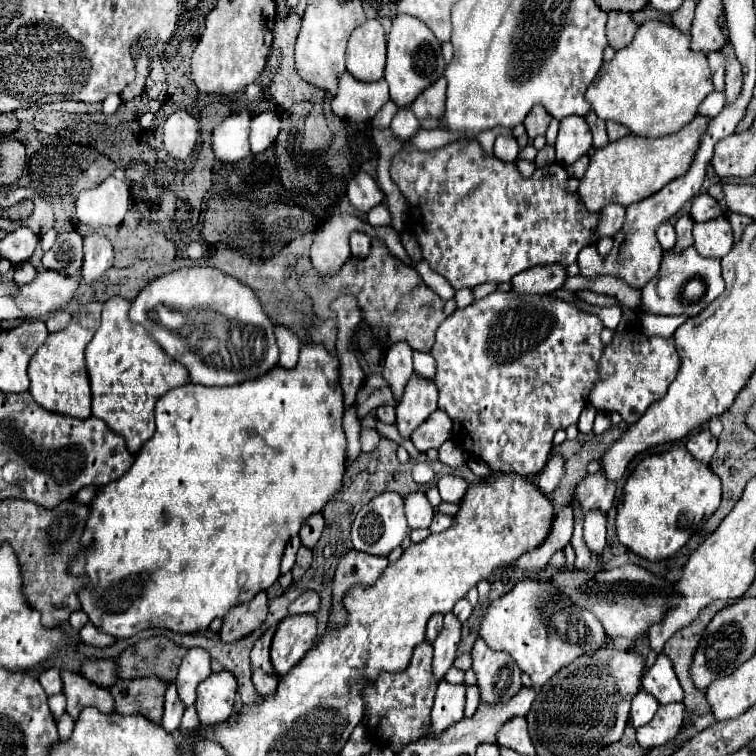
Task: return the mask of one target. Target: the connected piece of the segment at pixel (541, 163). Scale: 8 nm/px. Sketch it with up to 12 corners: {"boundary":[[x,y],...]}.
{"boundary":[[546,144],[535,158],[537,168],[555,161],[554,145]]}

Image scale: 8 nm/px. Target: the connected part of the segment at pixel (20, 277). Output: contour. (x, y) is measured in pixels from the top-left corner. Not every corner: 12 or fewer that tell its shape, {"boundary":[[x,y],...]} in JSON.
{"boundary":[[31,263],[15,269],[17,285],[27,285],[37,271]]}

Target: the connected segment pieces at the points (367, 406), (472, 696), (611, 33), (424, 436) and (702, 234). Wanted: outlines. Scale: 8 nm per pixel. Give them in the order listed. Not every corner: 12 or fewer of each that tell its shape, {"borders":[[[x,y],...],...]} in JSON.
{"borders":[[[367,377],[357,393],[359,415],[393,405],[391,387],[381,377]],[[467,687],[465,715],[471,717],[479,705],[479,687]],[[609,13],[607,39],[617,51],[627,47],[637,23],[629,13]],[[437,409],[411,441],[421,453],[451,437],[453,421]],[[725,215],[695,223],[693,247],[721,259],[733,245]]]}

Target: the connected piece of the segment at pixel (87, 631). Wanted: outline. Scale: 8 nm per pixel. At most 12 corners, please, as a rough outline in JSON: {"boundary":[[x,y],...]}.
{"boundary":[[93,623],[79,631],[83,643],[109,647],[115,637],[99,631]]}

